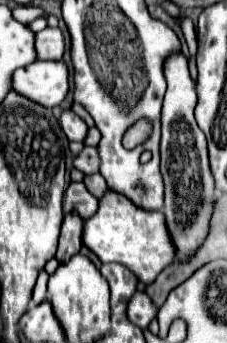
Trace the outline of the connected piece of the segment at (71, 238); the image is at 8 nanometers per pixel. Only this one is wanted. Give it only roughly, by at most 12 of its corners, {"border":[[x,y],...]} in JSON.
{"border":[[65,214],[57,260],[67,262],[83,246],[83,218]]}

